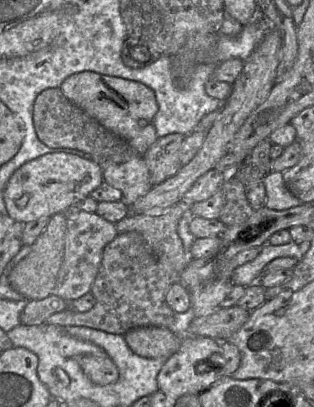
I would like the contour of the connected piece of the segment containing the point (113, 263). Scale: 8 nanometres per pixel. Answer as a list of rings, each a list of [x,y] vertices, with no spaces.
[[[138,232],[118,234],[104,249],[97,277],[91,287],[96,299],[92,309],[78,312],[71,309],[55,313],[48,317],[45,324],[60,326],[85,326],[112,334],[125,335],[128,331],[144,326],[170,327],[174,322],[175,312],[166,302],[166,293],[171,286],[180,281],[177,272],[165,272],[156,257]]]

